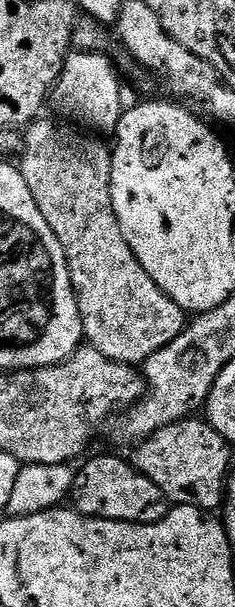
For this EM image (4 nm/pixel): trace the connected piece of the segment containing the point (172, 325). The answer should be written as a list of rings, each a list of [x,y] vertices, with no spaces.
[[[45,121],[34,122],[24,135],[23,149],[19,155],[21,175],[23,180],[27,180],[27,188],[31,188],[31,196],[35,196],[35,204],[39,204],[39,212],[43,212],[43,220],[51,224],[51,232],[55,232],[55,240],[59,240],[63,248],[79,304],[84,341],[103,352],[103,356],[136,367],[159,352],[159,348],[167,348],[167,344],[171,344],[171,340],[185,330],[186,311],[181,310],[171,296],[163,293],[155,280],[151,280],[151,276],[139,264],[135,252],[131,252],[123,236],[123,228],[119,228],[111,200],[113,156],[110,147],[96,142],[101,140],[72,125]]]

